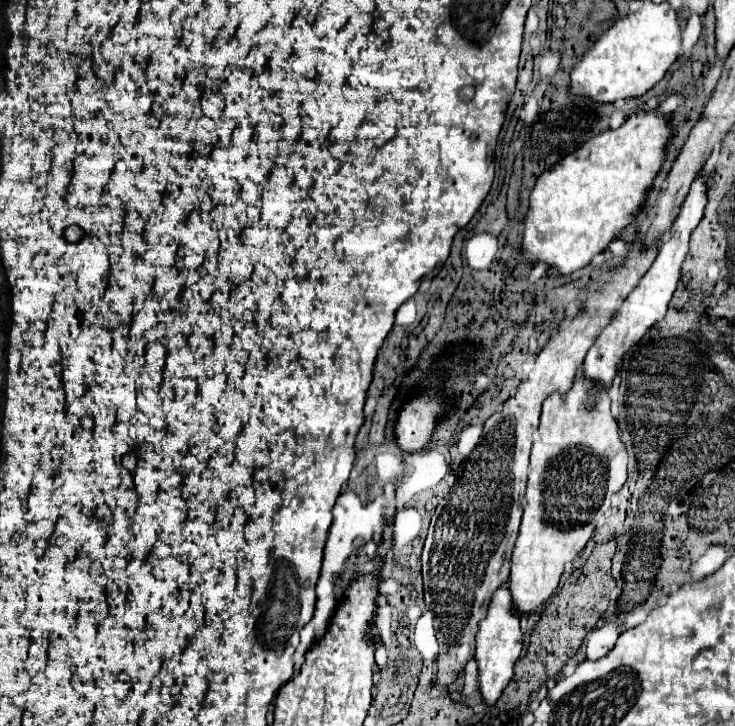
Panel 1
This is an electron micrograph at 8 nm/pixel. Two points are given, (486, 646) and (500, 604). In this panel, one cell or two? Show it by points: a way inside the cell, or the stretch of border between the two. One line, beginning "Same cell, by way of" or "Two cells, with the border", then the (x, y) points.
Same cell, by way of (491, 625)

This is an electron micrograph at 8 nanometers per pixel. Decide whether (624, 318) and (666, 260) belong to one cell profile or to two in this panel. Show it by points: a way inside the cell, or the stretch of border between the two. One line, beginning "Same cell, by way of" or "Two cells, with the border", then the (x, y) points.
Same cell, by way of (649, 295)

